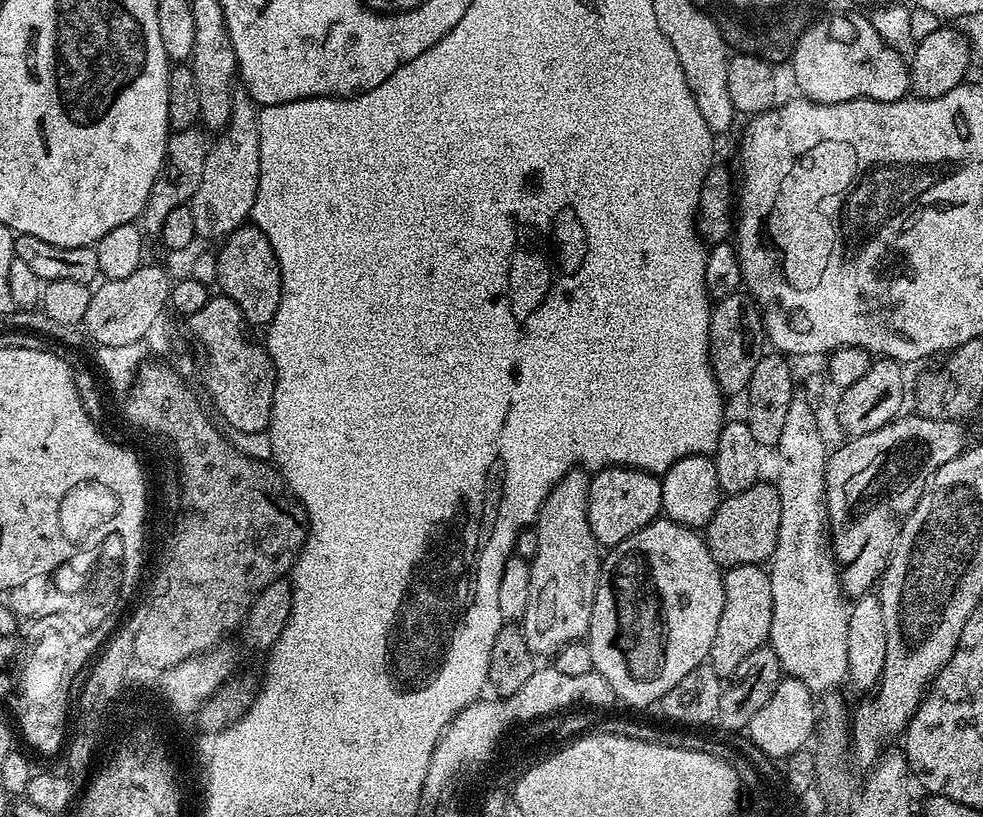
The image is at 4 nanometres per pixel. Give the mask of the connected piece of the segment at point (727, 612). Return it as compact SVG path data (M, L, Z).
M735 564L723 573L723 604L708 660L716 668L731 670L754 650L765 647L772 635L772 577L761 565Z

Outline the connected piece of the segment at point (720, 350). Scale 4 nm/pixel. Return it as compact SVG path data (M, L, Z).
M736 290L715 301L712 310L712 321L708 327L709 364L712 374L721 391L739 395L749 382L753 366L757 364L763 353L762 344L766 342L764 321L759 307L755 310L742 310L742 302L736 300Z

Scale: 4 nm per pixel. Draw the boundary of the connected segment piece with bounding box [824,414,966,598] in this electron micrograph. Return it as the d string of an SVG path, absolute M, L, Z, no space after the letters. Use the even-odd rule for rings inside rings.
M901 414L878 430L845 439L845 444L833 456L831 453L827 457L824 466L824 507L830 547L840 567L841 589L852 598L871 591L883 577L904 519L914 510L918 498L924 493L924 487L928 485L928 479L966 447L959 419L927 420L919 414L911 415Z

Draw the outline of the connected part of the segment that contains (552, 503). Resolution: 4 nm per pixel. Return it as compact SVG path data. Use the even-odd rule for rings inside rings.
M573 466L569 472L564 473L563 478L558 481L556 487L547 493L544 498L544 505L538 513L538 523L535 525L534 531L537 536L537 554L530 560L530 591L532 599L528 601L528 608L524 611L522 617L522 631L526 642L532 647L533 653L549 652L555 654L568 644L575 644L583 641L588 635L588 627L590 626L590 618L594 614L594 598L598 594L598 584L600 583L600 569L602 567L602 548L597 544L594 534L590 530L590 522L588 521L588 482L589 473L584 473L585 469L580 466Z

